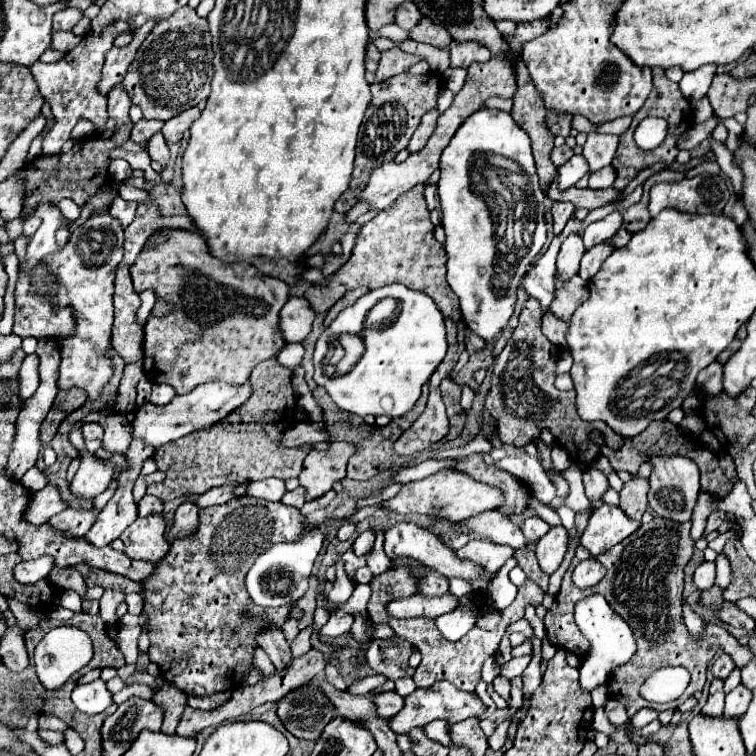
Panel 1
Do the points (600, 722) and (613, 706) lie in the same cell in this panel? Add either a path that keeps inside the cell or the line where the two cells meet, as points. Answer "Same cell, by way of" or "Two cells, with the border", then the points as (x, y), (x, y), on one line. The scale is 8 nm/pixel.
Two cells, with the border (604, 707), (604, 710), (606, 710), (606, 714), (608, 716), (608, 720), (610, 720), (610, 722), (616, 727)

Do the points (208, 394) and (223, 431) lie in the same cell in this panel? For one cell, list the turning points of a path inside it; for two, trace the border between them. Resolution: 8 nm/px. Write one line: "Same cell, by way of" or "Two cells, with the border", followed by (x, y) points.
Two cells, with the border (169, 443), (175, 442), (192, 432), (211, 428), (214, 424), (224, 420), (225, 417), (235, 412), (252, 397), (252, 386)

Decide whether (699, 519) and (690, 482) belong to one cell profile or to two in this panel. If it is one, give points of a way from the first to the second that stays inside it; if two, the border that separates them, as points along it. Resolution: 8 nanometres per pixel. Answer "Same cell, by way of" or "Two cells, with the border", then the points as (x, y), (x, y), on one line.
Two cells, with the border (690, 522), (693, 510), (697, 504), (699, 493), (701, 492), (701, 490)

